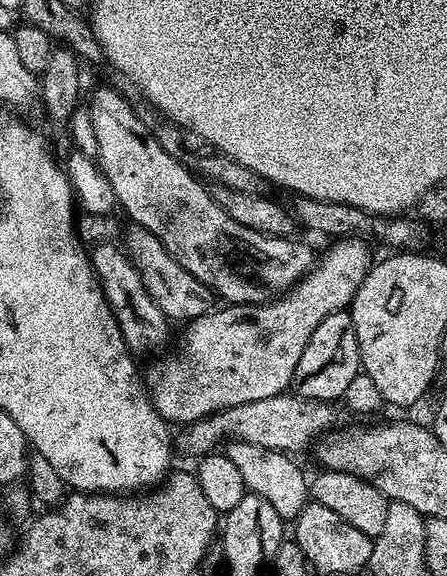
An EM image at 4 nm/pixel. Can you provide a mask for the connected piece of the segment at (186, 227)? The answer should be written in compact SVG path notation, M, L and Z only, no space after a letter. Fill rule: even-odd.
M97 89L89 97L87 108L91 115L93 135L92 144L97 144L95 160L100 165L107 183L117 196L117 204L130 217L134 225L141 225L157 236L159 242L179 263L196 279L213 290L222 302L229 305L259 305L268 303L288 293L315 264L315 253L309 245L301 241L293 241L292 236L269 237L259 231L251 231L251 227L243 227L243 223L235 223L219 203L215 203L212 192L204 189L202 182L184 165L180 165L163 147L159 147L159 139L143 127L143 119L139 119L134 102L124 101L113 89Z

